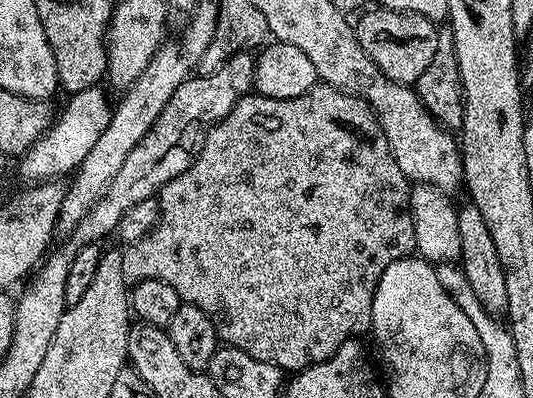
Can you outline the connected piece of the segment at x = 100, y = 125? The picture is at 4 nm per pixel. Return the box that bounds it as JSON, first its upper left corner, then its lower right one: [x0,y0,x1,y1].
[19,86,113,183]

